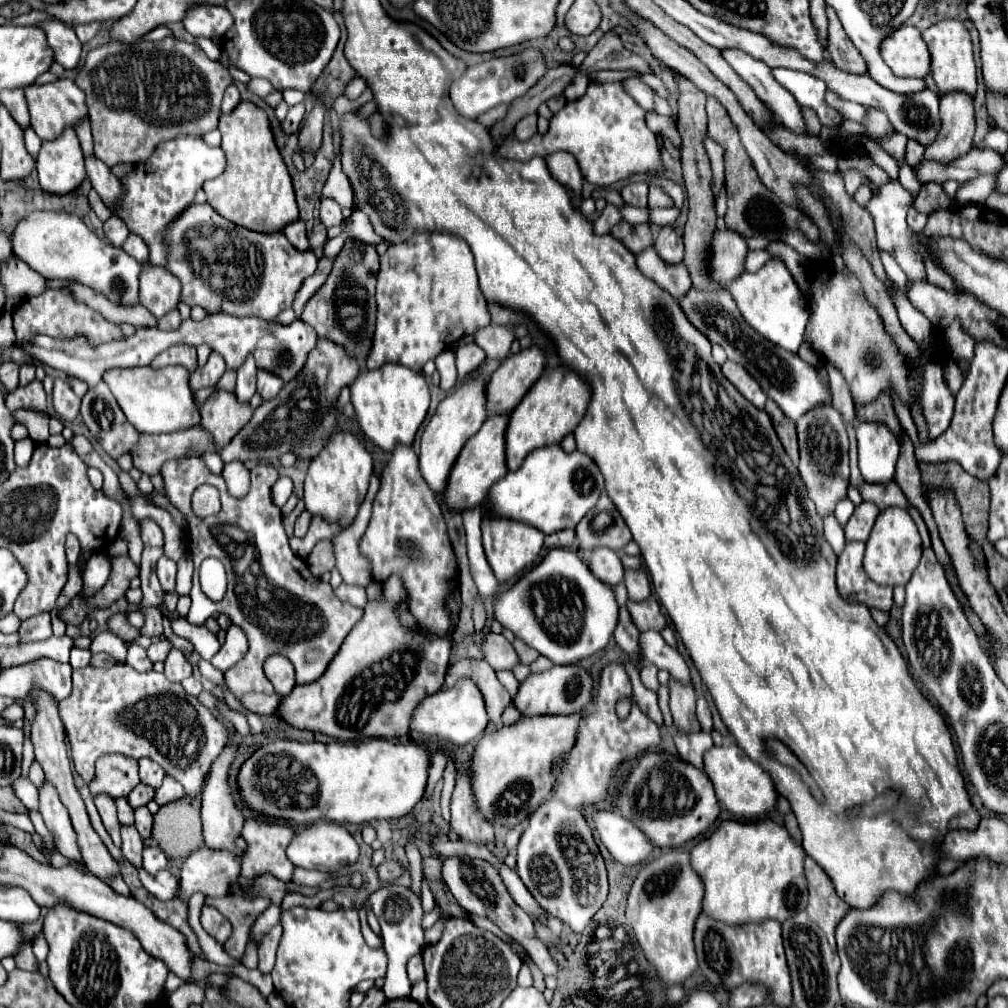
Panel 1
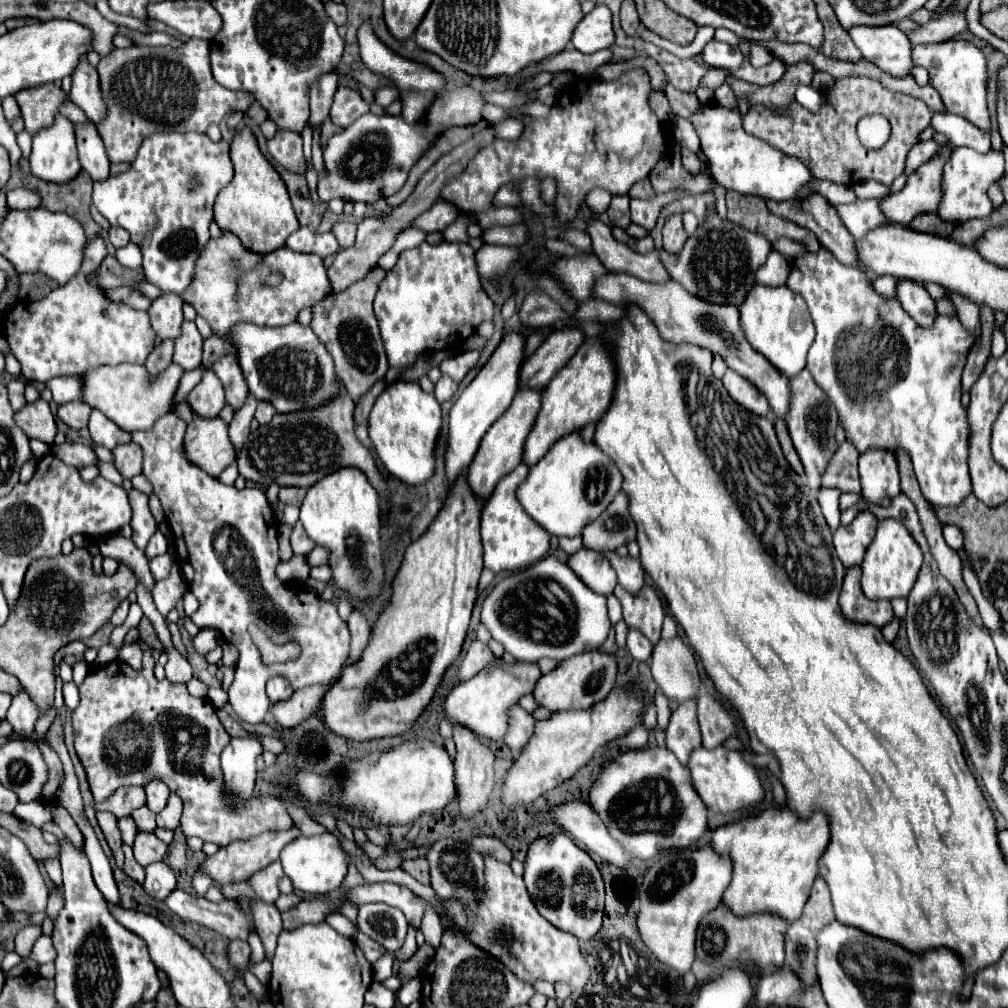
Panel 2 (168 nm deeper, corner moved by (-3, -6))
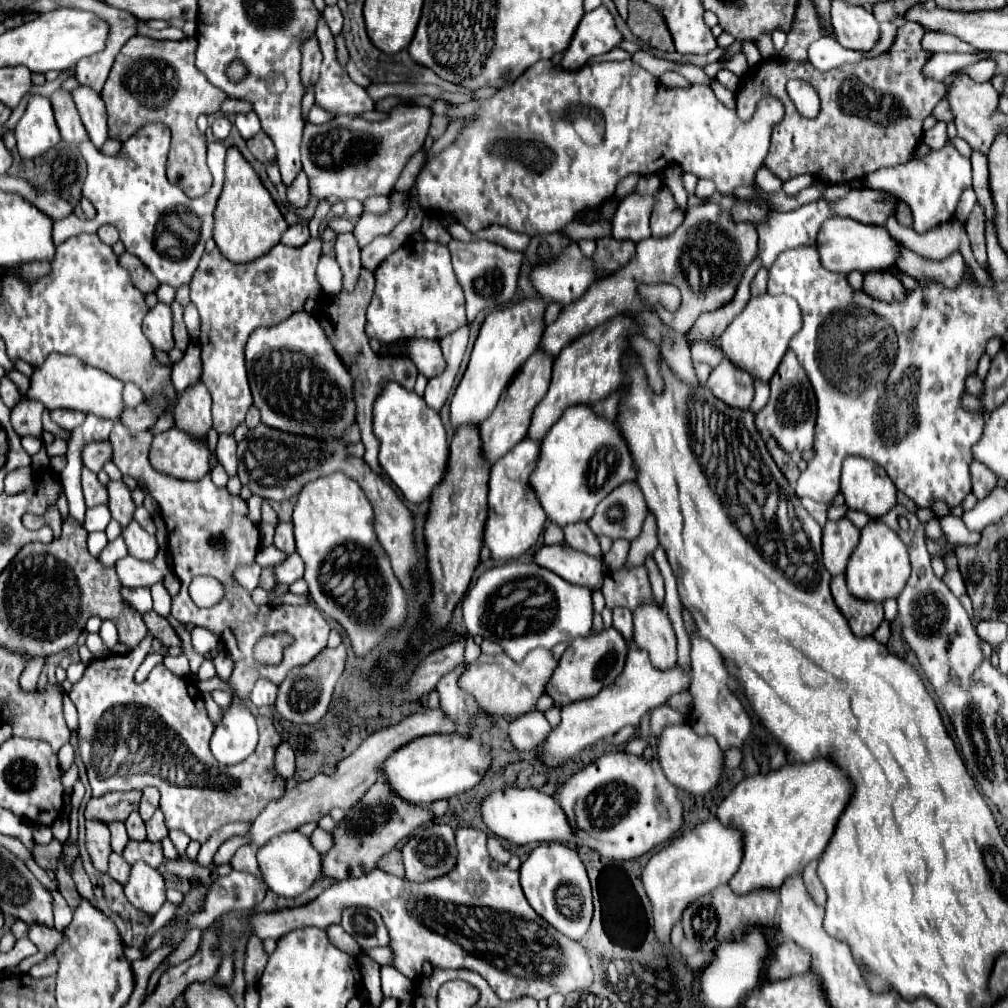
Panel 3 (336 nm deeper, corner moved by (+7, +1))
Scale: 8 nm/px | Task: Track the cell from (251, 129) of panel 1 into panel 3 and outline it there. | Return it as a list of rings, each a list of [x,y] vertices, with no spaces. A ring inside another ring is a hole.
[[[230,146],[226,154],[226,182],[214,210],[216,246],[222,250],[222,254],[226,254],[228,260],[236,264],[246,264],[276,246],[286,228],[288,222],[284,220],[282,212],[278,210],[256,170],[248,164],[248,160],[240,154],[236,146]]]

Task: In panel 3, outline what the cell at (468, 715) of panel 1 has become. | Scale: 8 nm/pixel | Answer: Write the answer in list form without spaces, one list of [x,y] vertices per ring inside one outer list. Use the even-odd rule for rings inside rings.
[[[544,648],[532,650],[522,664],[512,662],[506,654],[490,656],[486,660],[476,660],[466,666],[466,670],[460,676],[460,686],[466,690],[474,700],[478,702],[478,710],[486,710],[486,714],[498,714],[498,718],[518,718],[520,714],[526,714],[534,710],[534,704],[538,696],[544,694],[544,686],[556,668],[556,660],[552,654]]]

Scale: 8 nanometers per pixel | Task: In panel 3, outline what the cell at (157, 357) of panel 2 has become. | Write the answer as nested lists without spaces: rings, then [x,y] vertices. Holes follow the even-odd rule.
[[[124,386],[124,404],[126,406],[136,406],[144,400],[144,394],[142,390],[138,390],[138,386]]]

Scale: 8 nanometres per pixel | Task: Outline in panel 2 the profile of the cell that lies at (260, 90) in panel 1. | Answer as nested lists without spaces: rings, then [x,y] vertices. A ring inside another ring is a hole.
[[[190,39],[178,49],[134,45],[128,49],[116,49],[112,51],[112,57],[100,59],[98,73],[100,73],[104,99],[108,101],[108,117],[104,123],[98,125],[98,131],[100,131],[100,137],[104,139],[106,153],[112,163],[134,161],[136,149],[140,149],[140,141],[144,141],[148,133],[156,133],[156,131],[206,133],[210,123],[220,123],[228,113],[246,111],[252,105],[252,97],[248,97],[248,93],[236,93],[236,91],[224,89],[222,85],[216,85],[216,81],[212,79],[212,71],[208,69],[208,57],[210,57],[208,41]]]

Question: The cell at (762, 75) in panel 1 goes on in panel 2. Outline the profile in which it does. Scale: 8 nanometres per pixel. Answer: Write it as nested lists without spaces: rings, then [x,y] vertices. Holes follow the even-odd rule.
[[[712,39],[702,49],[702,61],[712,67],[724,67],[728,71],[736,71],[742,65],[744,55],[740,53],[738,47],[732,47],[732,45]]]

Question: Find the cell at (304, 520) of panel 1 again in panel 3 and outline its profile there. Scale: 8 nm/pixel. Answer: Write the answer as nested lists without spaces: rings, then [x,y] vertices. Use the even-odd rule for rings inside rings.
[[[280,522],[276,526],[276,536],[274,536],[274,546],[278,546],[280,550],[284,550],[288,554],[292,554],[296,550],[292,528],[294,528],[292,522]]]

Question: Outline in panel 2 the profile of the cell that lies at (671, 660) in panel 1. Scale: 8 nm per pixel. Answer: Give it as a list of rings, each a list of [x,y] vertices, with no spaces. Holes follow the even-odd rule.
[[[630,629],[630,631],[628,631],[626,649],[630,651],[630,655],[632,655],[636,661],[648,661],[648,657],[652,655],[652,643],[650,643],[638,629]]]

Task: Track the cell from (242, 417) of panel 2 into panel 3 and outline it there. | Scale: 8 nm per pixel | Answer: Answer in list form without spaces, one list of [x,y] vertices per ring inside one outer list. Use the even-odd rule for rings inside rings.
[[[220,434],[218,446],[216,446],[216,456],[218,456],[218,462],[224,466],[224,470],[228,472],[228,476],[234,476],[236,464],[238,464],[234,434]]]

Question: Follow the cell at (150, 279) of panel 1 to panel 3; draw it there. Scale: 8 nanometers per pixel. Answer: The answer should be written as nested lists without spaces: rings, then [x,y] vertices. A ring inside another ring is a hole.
[[[158,302],[148,310],[144,318],[144,334],[152,342],[154,348],[168,352],[174,346],[172,340],[172,310],[164,302]]]

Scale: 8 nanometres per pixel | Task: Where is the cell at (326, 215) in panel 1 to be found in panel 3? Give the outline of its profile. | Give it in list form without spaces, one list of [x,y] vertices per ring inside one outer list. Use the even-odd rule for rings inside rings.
[[[352,232],[338,234],[336,238],[336,260],[344,274],[344,290],[352,292],[356,278],[360,274],[360,246]]]

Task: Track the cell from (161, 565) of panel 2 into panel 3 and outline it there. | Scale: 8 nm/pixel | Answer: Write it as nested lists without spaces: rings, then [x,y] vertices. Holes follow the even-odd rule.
[[[132,520],[128,524],[128,528],[122,532],[126,546],[128,546],[128,554],[138,558],[138,560],[146,560],[150,562],[156,554],[158,554],[158,546],[156,546],[156,538],[146,534],[146,530],[140,528],[140,524],[136,520]]]

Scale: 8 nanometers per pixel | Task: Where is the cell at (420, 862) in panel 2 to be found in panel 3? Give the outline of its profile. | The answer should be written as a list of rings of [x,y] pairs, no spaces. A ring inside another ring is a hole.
[[[398,848],[390,850],[390,852],[388,852],[388,854],[382,858],[382,862],[378,862],[378,866],[380,866],[382,870],[386,870],[386,872],[394,874],[394,876],[404,876],[404,866],[402,866],[402,852],[400,852]]]

